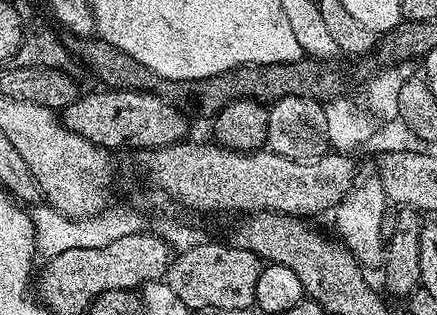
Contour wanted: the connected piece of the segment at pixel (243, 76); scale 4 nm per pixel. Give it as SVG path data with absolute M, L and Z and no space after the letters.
M103 39L77 40L74 53L77 58L80 56L84 60L86 68L92 69L93 75L101 81L99 83L101 86L109 89L156 93L162 99L166 99L166 103L183 110L192 108L194 112L201 113L207 119L214 118L235 100L271 103L283 97L297 97L327 103L339 98L345 92L343 75L327 60L301 59L277 65L250 65L219 73L217 77L207 77L197 81L171 81L159 77L148 67L142 67L138 59L130 59L130 55L118 51L118 47L106 43Z

